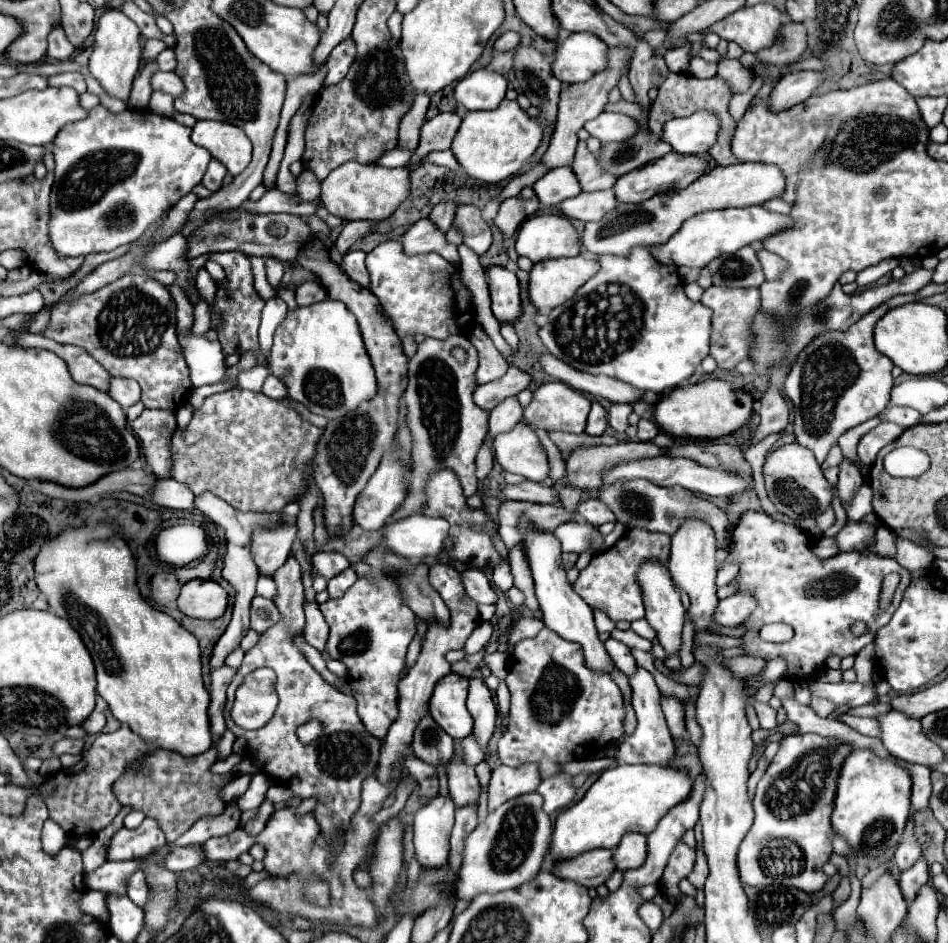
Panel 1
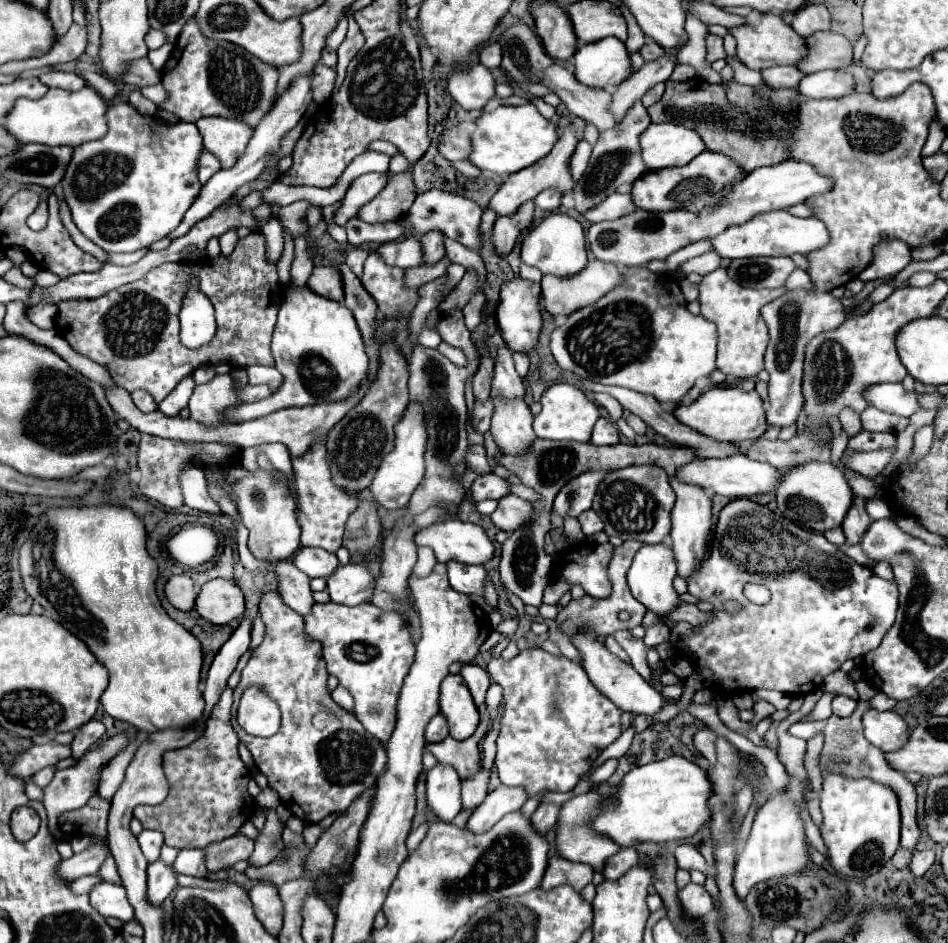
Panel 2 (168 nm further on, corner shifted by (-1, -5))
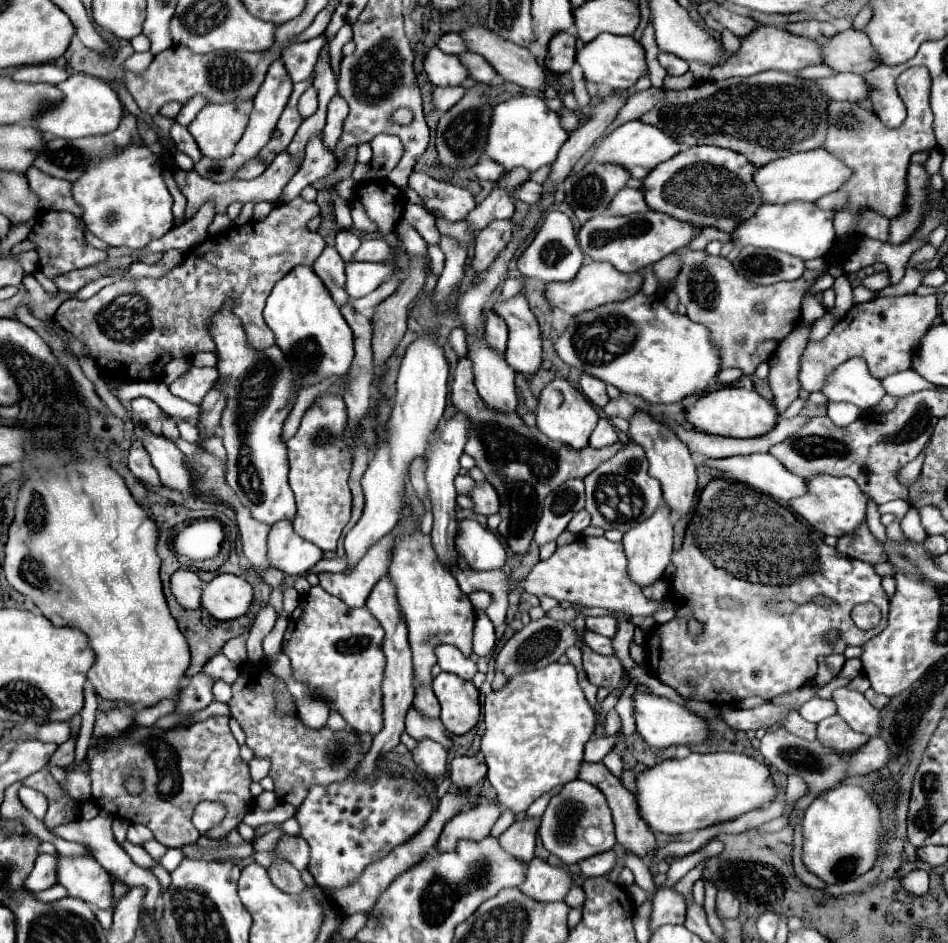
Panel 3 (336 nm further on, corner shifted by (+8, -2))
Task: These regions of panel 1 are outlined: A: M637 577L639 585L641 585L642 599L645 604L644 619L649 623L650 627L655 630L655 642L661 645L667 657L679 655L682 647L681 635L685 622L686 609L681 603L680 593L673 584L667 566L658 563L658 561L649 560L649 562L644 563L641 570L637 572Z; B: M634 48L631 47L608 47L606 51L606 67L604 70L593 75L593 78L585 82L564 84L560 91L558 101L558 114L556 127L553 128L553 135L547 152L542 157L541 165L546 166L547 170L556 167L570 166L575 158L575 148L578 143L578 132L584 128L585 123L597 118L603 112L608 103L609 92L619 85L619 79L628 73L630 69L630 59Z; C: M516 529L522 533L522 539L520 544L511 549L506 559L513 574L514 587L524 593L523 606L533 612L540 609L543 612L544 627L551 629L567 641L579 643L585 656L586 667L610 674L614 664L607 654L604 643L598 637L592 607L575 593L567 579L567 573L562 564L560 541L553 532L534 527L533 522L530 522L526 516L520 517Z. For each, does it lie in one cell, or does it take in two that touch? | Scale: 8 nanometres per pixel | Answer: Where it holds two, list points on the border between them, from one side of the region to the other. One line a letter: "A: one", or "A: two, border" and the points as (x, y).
A: one
B: one
C: two, border (521, 544), (532, 579), (533, 594), (540, 608)

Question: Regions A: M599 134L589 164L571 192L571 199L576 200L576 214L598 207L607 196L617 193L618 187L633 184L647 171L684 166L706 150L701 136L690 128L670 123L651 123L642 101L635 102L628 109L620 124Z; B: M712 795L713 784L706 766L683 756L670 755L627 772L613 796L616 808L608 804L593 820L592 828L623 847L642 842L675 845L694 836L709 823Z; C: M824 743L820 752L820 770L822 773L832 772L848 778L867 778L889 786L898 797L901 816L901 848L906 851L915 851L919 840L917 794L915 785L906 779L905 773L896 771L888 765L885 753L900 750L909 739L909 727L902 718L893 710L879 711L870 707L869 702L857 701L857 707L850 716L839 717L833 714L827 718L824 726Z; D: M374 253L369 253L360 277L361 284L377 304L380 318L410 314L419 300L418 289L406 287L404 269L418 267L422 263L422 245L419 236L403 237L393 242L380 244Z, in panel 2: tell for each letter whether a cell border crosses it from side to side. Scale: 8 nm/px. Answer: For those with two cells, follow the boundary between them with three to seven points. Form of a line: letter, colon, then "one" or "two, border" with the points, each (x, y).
A: two, border (651, 123), (638, 138), (641, 160), (647, 170)
B: one
C: two, border (870, 707), (861, 715), (862, 730), (864, 736), (884, 753)
D: two, border (374, 254), (386, 263), (403, 269)

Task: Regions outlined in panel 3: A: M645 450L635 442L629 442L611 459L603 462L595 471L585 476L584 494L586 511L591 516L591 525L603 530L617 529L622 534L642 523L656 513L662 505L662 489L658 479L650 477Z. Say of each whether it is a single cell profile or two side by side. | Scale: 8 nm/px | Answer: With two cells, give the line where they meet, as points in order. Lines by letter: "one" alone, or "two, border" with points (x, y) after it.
A: one

